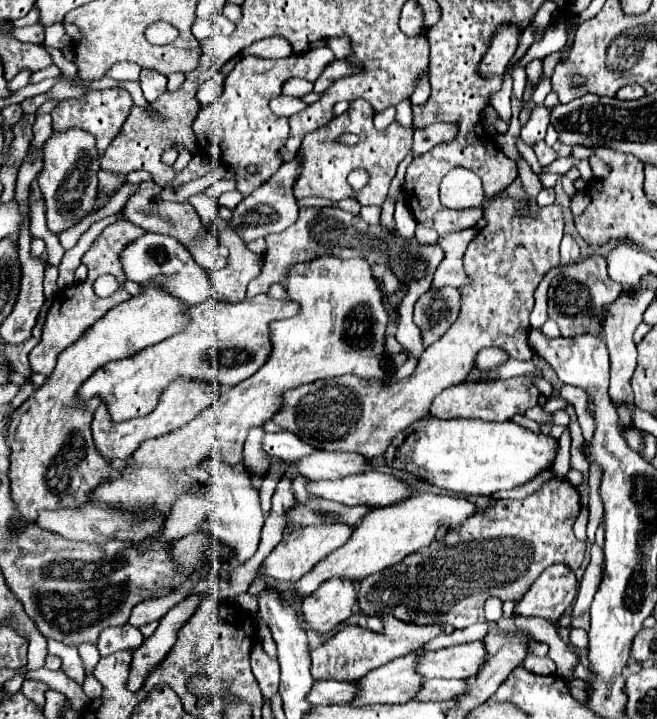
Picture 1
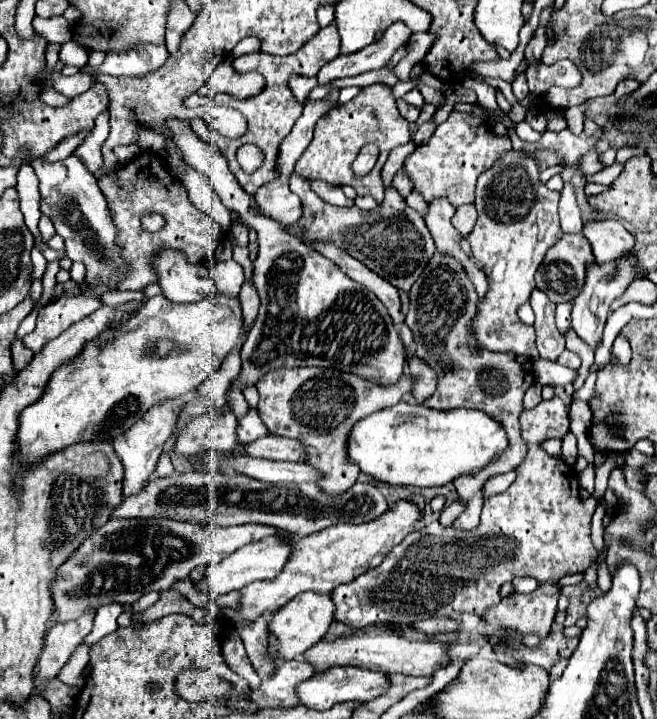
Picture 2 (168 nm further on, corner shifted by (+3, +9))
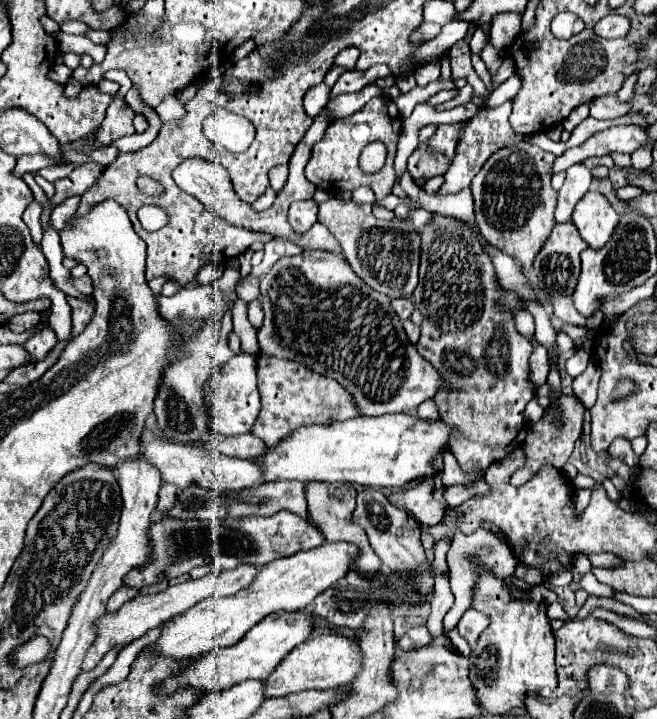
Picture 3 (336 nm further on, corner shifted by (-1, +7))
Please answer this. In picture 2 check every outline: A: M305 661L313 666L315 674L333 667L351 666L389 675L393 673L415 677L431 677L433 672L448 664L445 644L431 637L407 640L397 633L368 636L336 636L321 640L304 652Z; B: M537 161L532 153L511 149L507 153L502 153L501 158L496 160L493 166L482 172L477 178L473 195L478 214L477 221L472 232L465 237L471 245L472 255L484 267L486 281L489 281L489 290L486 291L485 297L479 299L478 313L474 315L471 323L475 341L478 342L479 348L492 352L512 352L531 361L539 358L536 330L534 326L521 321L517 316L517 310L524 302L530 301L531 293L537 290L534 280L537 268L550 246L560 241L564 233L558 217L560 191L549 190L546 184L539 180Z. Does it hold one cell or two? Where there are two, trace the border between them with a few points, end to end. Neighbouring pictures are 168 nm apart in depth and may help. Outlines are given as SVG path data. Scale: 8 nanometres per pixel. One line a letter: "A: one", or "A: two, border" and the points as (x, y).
A: one
B: one

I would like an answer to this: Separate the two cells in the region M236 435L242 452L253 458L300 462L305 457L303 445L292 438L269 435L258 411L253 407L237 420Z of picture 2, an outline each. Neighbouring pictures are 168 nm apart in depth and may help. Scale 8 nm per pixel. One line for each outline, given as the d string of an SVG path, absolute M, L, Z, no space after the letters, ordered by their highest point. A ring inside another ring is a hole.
M249 407L247 414L237 420L236 435L240 446L243 447L248 442L269 435L269 431L266 430L258 411Z
M267 435L242 447L242 452L253 458L300 462L305 457L303 445L292 438Z

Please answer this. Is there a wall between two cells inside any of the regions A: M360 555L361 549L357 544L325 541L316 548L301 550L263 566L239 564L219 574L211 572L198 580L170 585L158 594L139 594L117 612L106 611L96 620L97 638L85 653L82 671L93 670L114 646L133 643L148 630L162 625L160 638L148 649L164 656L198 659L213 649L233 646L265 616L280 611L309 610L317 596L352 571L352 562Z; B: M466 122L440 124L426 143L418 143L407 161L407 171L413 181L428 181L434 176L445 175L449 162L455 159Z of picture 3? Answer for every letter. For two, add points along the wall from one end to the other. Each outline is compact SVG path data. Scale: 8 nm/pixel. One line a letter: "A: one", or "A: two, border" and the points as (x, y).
A: two, border (262, 566), (247, 587), (231, 595), (202, 599), (182, 613), (169, 618), (163, 625)
B: two, border (426, 143), (426, 146), (432, 153), (440, 154), (448, 162)

